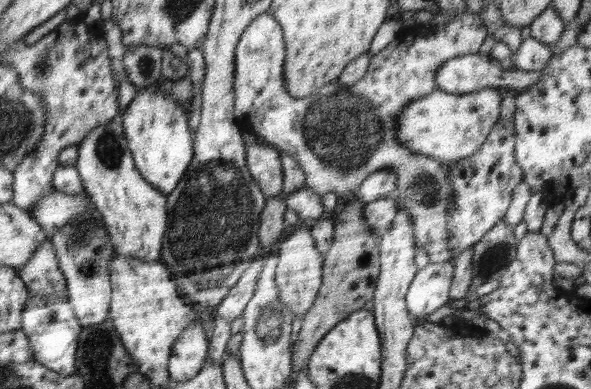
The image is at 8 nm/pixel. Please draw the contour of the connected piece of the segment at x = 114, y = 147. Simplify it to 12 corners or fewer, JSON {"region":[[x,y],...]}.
{"region":[[120,116],[74,166],[112,255],[158,260],[167,195],[138,172]]}

